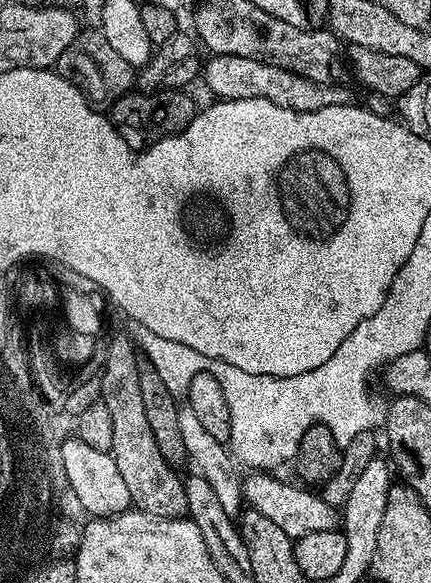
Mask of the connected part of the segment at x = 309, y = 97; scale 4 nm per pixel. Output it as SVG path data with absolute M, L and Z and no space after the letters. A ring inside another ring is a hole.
M216 54L214 56L208 57L208 62L205 61L201 66L201 82L203 78L203 82L208 86L209 89L215 93L214 97L216 99L228 102L229 100L257 100L260 98L261 100L269 100L269 104L277 104L281 108L289 108L290 110L296 110L297 112L317 112L321 108L325 108L326 106L349 106L352 105L353 98L351 98L351 94L346 90L345 87L339 86L340 84L328 84L325 82L314 82L313 80L309 80L303 76L297 76L293 72L289 72L285 68L277 68L273 64L265 64L264 62L258 62L257 60L249 60L245 56L225 56L224 54Z

